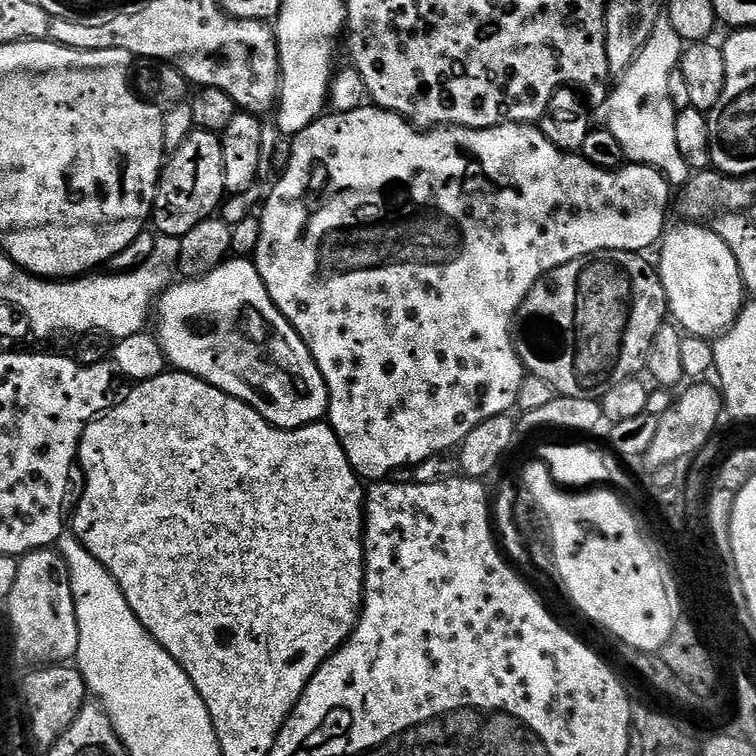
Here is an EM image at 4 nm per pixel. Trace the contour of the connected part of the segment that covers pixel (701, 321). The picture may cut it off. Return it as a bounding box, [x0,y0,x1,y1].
[659,222,746,338]

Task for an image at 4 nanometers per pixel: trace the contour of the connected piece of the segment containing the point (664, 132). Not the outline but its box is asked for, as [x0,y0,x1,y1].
[594,16,692,188]

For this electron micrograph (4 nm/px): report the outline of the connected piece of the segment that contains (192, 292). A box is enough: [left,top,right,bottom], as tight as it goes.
[154,258,328,428]

